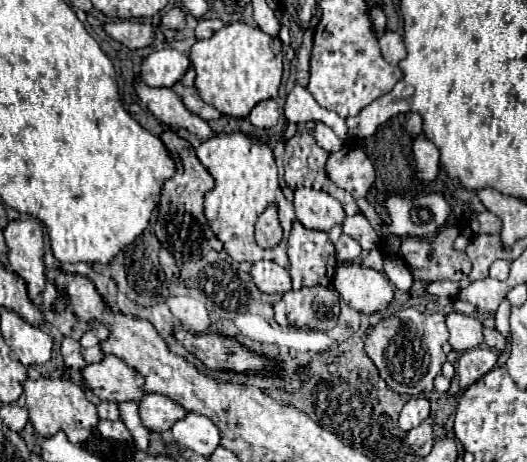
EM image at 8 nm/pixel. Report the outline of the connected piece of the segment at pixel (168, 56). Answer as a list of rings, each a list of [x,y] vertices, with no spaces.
[[[169,48],[157,50],[141,62],[141,80],[151,88],[173,86],[183,78],[189,66],[191,62],[185,54]]]

